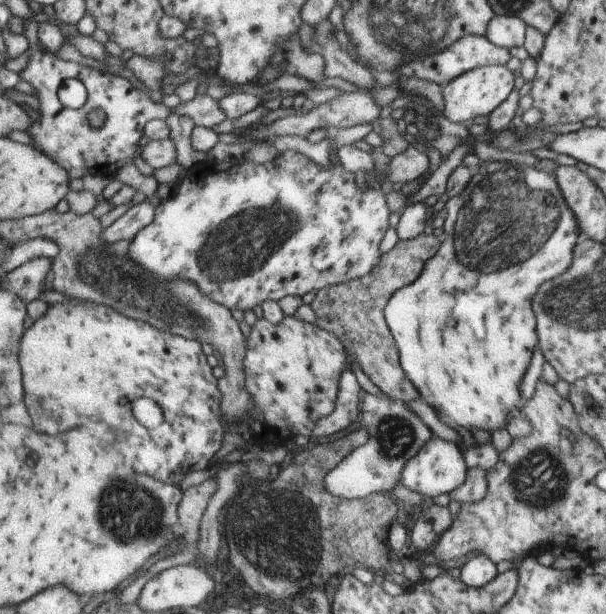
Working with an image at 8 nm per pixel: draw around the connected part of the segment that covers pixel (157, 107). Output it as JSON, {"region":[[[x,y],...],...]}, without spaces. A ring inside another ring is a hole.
{"region":[[[35,18],[25,21],[24,35],[30,41],[28,52],[32,55],[27,68],[20,74],[23,80],[33,86],[41,104],[41,117],[35,121],[31,131],[27,129],[27,133],[31,133],[33,137],[34,146],[66,168],[72,179],[88,177],[93,169],[101,171],[118,167],[121,170],[125,165],[131,165],[143,153],[145,146],[141,145],[141,141],[145,136],[145,127],[155,119],[168,121],[174,113],[173,105],[166,104],[165,101],[153,101],[151,95],[137,89],[125,77],[91,69],[81,63],[65,61],[54,53],[45,51],[45,47],[42,48],[44,45],[40,29],[41,25]],[[72,78],[83,81],[89,91],[89,102],[80,109],[69,109],[59,97],[63,85]],[[93,109],[105,111],[105,115],[109,117],[105,127],[95,129],[91,125],[89,115]]]}

